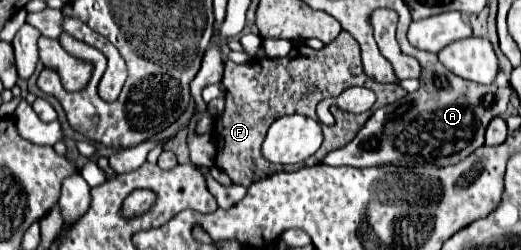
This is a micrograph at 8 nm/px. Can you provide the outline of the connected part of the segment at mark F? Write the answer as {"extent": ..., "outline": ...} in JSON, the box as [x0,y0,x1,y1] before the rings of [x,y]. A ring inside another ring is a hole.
{"extent":[213,32,405,186],"outline":[[[341,32],[331,44],[323,46],[321,50],[313,50],[305,44],[297,44],[283,58],[273,58],[273,60],[257,58],[257,60],[249,60],[247,64],[235,64],[227,60],[221,84],[225,86],[225,112],[213,124],[213,130],[215,130],[213,136],[217,144],[215,166],[223,170],[235,184],[243,184],[243,186],[251,186],[255,180],[263,178],[263,170],[267,174],[273,174],[281,168],[299,170],[303,166],[319,164],[325,158],[325,154],[349,144],[377,108],[397,102],[405,96],[405,90],[399,84],[379,84],[363,72],[359,44],[347,32]],[[351,86],[365,86],[373,90],[377,94],[375,106],[363,114],[349,114],[349,112],[339,110],[337,106],[331,106],[331,114],[335,116],[335,126],[323,126],[325,140],[319,152],[315,152],[311,158],[307,158],[301,164],[277,166],[263,160],[261,145],[271,122],[275,122],[279,116],[285,116],[285,114],[303,114],[317,120],[317,114],[315,114],[317,102],[327,96],[337,98],[343,90]]]}

